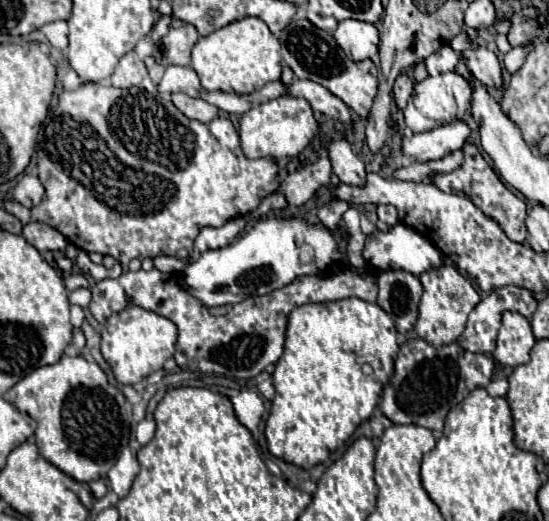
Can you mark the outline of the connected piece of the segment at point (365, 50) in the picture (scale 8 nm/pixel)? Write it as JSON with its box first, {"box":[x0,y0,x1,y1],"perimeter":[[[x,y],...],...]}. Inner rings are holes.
{"box":[334,20,378,60],"perimeter":[[[344,20],[334,30],[334,40],[338,46],[354,60],[374,58],[378,54],[378,30],[374,24],[360,20]]]}

